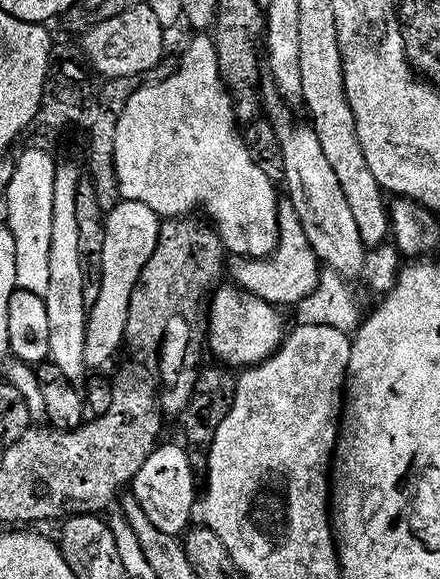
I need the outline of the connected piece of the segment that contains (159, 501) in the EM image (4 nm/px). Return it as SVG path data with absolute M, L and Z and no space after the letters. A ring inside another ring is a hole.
M179 442L167 443L157 447L156 452L146 461L146 465L142 465L138 477L130 484L130 491L136 496L138 505L142 505L142 513L150 517L157 529L162 529L162 533L167 535L180 537L189 530L193 522L192 510L195 507L197 510L198 507L196 475L192 472L191 461L188 460L189 452Z

